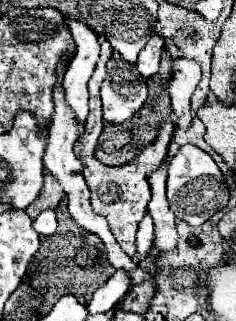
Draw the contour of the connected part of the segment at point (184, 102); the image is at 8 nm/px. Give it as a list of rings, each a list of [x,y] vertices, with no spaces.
[[[177,57],[173,59],[173,71],[171,71],[171,83],[169,83],[169,97],[171,107],[177,115],[177,127],[189,129],[191,127],[191,95],[201,81],[201,67],[195,59],[189,57]]]

